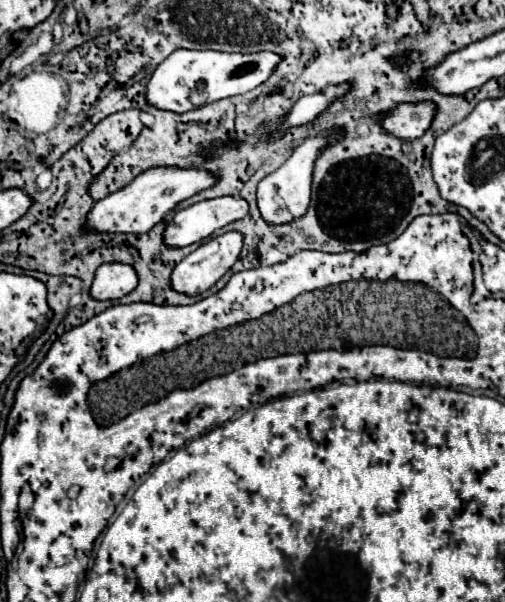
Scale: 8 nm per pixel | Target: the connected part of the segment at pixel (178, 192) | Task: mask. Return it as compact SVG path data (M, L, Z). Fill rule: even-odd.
M152 167L140 173L132 183L124 189L110 193L106 199L94 203L88 213L86 229L90 231L106 231L106 233L146 233L160 221L164 221L178 203L184 199L210 189L216 185L216 175L206 169L176 169L176 167Z

